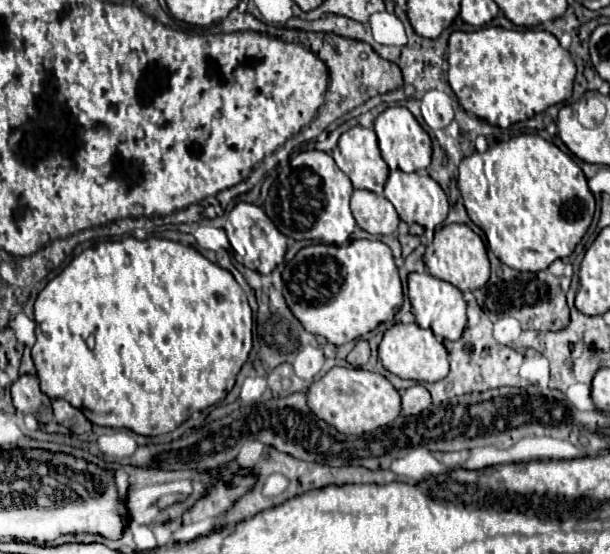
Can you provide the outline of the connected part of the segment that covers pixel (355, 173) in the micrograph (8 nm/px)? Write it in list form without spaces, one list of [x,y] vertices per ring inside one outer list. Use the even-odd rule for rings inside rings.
[[[354,126],[346,130],[340,136],[332,157],[340,170],[350,176],[354,188],[382,194],[388,166],[380,156],[372,128]]]

